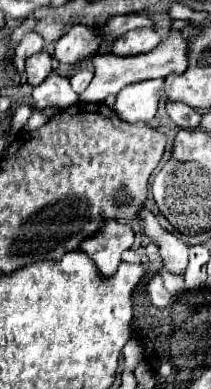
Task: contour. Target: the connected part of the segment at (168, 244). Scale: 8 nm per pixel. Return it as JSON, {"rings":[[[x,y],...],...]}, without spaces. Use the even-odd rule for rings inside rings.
{"rings":[[[145,206],[139,208],[139,220],[143,222],[145,236],[149,236],[149,240],[159,246],[159,254],[163,258],[163,264],[171,272],[183,274],[183,270],[187,266],[187,258],[189,258],[187,246],[175,234],[167,232],[165,228],[161,228],[161,224],[155,218],[155,214],[151,210],[147,210]]]}

